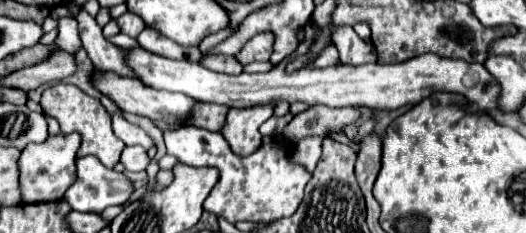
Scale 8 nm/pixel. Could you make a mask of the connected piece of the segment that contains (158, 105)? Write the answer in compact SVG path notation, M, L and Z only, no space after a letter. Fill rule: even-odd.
M92 68L92 76L90 76L92 86L108 96L112 102L116 102L116 106L122 112L128 114L140 114L140 116L148 116L150 120L164 120L164 122L180 122L180 118L184 118L186 114L190 114L194 100L186 98L184 94L170 94L170 92L162 92L162 90L154 90L150 86L144 86L142 82L138 82L136 78L126 78L126 76L118 76L114 72L106 72L106 70L98 70Z

